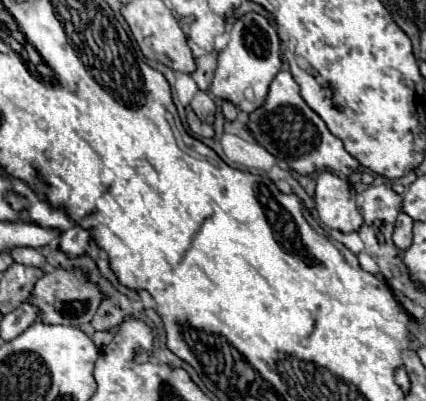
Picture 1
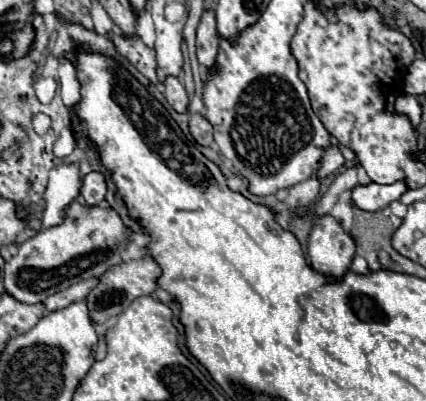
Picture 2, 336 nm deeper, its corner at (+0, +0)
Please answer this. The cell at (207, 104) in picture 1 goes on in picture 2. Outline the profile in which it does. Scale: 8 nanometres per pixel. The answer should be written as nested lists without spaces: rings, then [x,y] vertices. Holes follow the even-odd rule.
[[[202,114],[190,116],[190,132],[200,146],[212,146],[212,142],[214,142],[212,124],[208,124],[208,120],[204,120]]]

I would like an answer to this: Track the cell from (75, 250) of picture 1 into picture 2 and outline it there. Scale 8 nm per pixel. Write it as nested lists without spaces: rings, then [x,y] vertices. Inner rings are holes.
[[[90,172],[84,176],[82,180],[82,188],[80,194],[84,198],[84,204],[88,206],[96,206],[104,200],[106,194],[106,184],[104,184],[104,176],[100,172]]]

